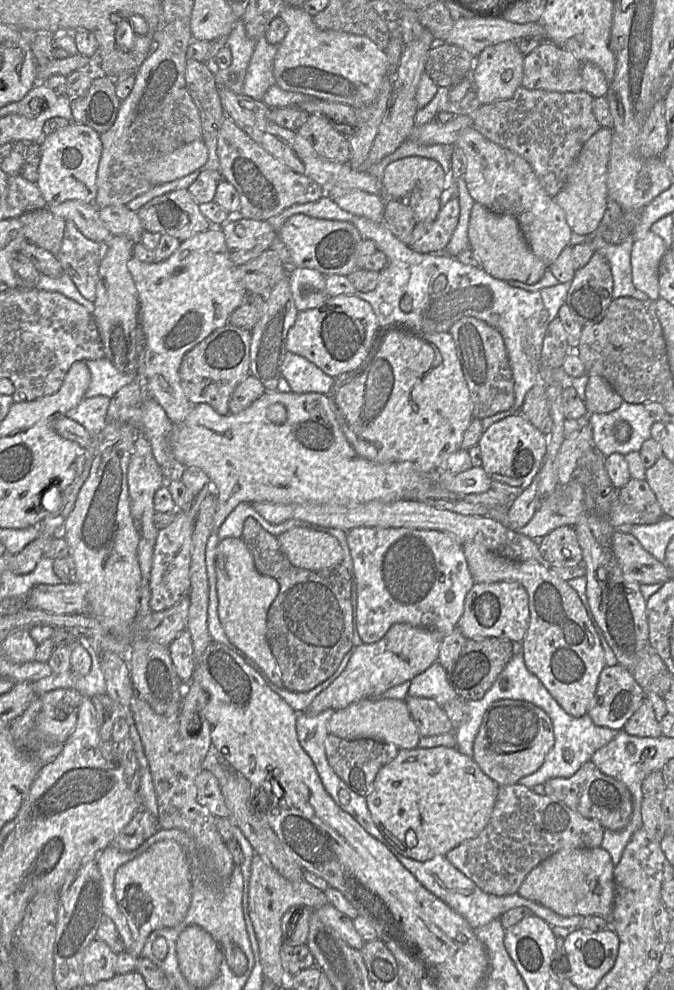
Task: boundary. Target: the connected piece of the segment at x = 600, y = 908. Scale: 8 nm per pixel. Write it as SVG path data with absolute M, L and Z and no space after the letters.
M601 847L563 849L535 867L517 893L562 916L608 918L614 901L614 867L610 854Z

